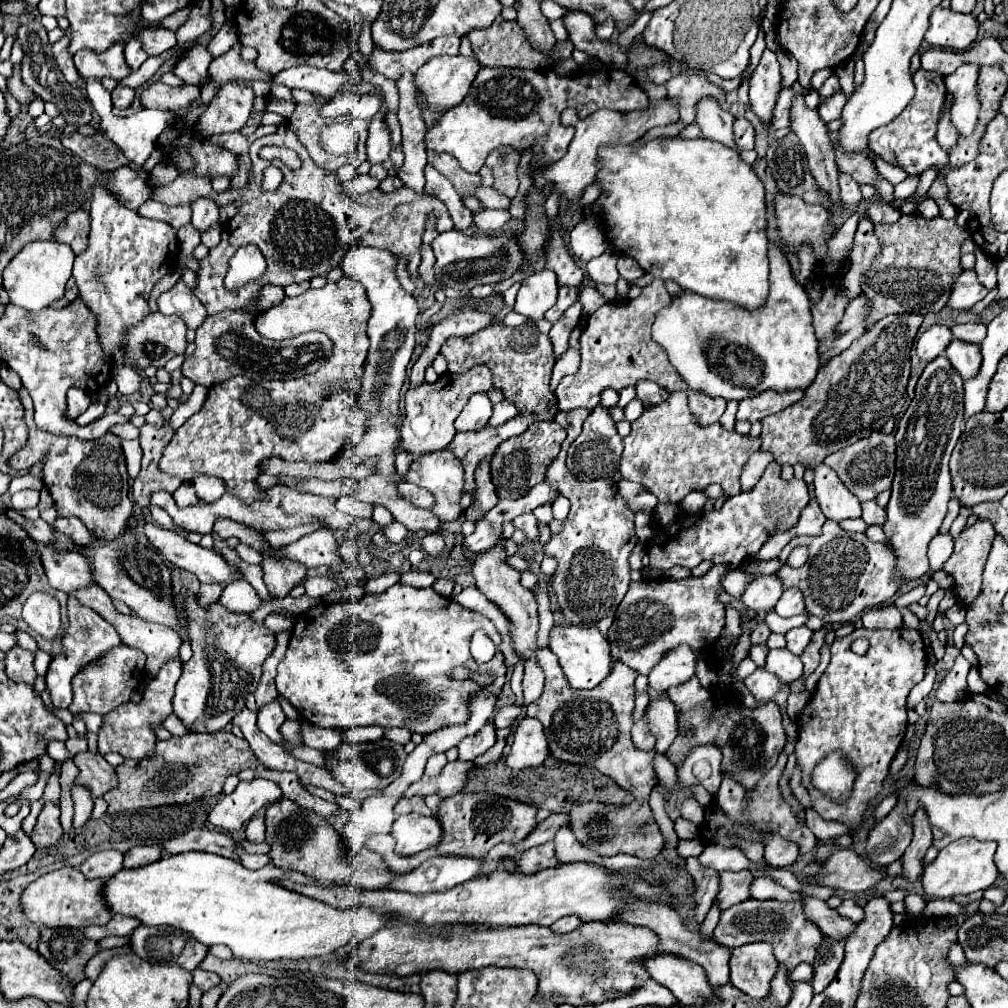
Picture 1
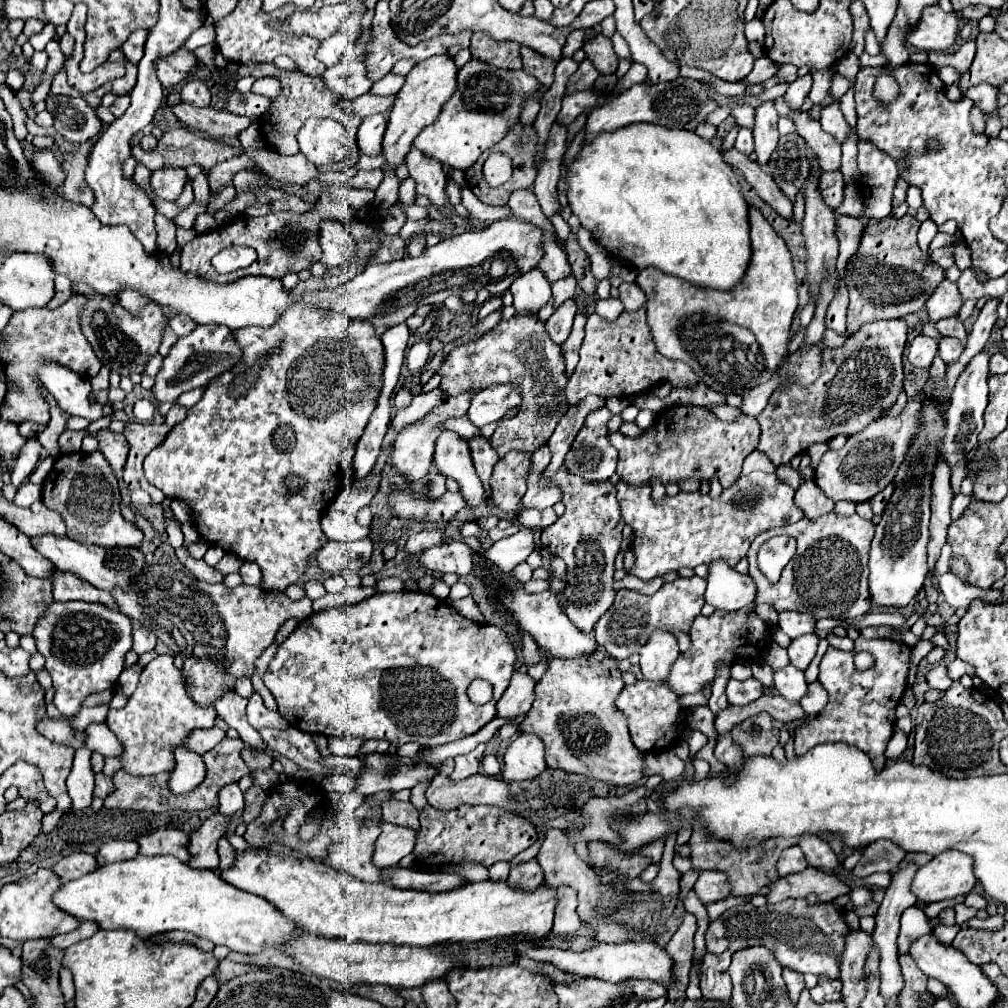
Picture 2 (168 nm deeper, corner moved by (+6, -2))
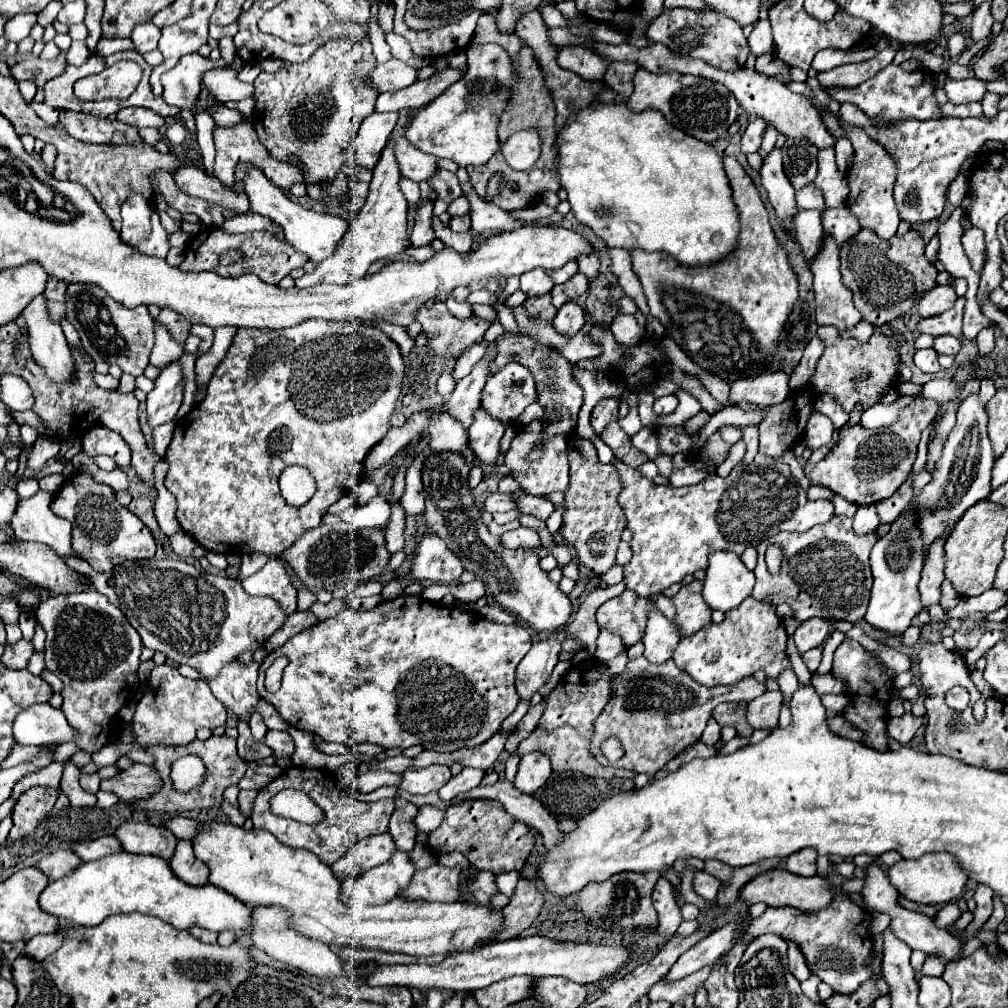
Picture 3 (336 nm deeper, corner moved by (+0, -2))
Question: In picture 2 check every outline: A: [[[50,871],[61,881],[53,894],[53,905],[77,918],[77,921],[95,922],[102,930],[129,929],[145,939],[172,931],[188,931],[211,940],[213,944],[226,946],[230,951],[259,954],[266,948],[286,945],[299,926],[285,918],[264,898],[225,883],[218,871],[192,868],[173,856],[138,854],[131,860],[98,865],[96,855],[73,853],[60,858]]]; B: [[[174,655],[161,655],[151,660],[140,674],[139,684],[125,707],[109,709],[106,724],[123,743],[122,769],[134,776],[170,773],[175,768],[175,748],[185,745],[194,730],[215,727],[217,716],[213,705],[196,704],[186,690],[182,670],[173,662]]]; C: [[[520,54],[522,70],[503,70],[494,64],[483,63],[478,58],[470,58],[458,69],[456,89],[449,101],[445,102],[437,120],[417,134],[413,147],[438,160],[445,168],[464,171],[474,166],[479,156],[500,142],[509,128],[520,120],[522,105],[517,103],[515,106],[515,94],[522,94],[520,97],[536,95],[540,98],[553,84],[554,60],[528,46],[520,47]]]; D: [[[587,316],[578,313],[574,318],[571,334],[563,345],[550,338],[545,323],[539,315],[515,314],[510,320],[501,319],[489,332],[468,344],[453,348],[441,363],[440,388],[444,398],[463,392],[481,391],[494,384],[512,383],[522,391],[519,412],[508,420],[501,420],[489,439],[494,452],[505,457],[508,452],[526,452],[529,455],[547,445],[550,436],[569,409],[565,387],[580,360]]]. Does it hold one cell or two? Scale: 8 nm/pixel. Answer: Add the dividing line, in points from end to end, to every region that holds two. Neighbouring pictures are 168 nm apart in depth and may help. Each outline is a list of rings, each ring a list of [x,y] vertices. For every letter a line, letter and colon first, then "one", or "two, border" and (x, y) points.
A: two, border (98, 865), (93, 871), (88, 871), (84, 875), (61, 883)
B: one
C: two, border (522, 69), (532, 75), (546, 88)
D: two, border (561, 345), (560, 349), (564, 359), (565, 372), (569, 375)

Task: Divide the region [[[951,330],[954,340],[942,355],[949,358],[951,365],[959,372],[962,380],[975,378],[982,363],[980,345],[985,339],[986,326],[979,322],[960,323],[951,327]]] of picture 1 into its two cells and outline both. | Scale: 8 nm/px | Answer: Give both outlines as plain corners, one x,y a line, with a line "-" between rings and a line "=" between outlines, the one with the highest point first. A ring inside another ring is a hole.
979,322
960,323
951,327
952,334
956,340
964,340
967,343
979,344
983,342
986,335
986,326
=
954,339
942,355
949,358
951,365
959,372
964,381
975,378
976,374
979,373
980,363
982,363
979,344

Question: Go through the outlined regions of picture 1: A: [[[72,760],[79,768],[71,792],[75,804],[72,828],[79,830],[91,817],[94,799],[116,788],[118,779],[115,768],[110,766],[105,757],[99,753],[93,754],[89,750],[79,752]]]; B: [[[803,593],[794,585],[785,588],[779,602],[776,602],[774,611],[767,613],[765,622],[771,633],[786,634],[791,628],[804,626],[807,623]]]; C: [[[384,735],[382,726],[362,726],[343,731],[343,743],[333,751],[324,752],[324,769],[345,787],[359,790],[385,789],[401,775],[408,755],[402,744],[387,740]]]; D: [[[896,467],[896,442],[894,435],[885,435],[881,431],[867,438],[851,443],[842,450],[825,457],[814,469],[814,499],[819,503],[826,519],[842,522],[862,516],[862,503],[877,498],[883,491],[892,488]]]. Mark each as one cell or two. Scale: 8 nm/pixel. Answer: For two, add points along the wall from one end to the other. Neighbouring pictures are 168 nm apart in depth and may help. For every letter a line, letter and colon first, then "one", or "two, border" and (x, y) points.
A: two, border (73, 788), (81, 785), (94, 798)
B: two, border (774, 610), (784, 617), (800, 613), (806, 614)
C: two, border (384, 737), (358, 744), (343, 742)
D: two, border (823, 463), (836, 473), (840, 481), (861, 503)

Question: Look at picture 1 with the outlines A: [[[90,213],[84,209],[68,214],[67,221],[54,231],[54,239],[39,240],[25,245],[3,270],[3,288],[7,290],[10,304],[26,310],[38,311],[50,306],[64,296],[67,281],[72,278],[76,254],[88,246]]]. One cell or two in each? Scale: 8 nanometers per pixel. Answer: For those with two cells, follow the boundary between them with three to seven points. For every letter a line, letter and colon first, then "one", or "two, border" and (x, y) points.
A: two, border (54, 238), (56, 241), (65, 242), (75, 254)

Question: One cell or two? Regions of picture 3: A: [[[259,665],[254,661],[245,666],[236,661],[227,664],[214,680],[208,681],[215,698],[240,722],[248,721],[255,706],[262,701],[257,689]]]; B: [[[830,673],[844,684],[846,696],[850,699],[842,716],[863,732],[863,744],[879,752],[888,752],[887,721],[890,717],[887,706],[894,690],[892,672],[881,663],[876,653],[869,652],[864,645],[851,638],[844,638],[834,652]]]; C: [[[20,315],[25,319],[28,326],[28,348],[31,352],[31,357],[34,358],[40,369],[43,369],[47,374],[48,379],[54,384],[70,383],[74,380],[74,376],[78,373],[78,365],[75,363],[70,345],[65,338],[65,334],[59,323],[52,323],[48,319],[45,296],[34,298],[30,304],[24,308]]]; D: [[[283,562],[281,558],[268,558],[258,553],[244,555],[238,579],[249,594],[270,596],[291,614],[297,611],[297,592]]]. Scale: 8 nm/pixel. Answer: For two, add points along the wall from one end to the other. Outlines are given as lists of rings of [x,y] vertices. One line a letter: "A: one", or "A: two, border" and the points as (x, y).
A: one
B: one
C: one
D: two, border (268, 558), (259, 569), (242, 581)

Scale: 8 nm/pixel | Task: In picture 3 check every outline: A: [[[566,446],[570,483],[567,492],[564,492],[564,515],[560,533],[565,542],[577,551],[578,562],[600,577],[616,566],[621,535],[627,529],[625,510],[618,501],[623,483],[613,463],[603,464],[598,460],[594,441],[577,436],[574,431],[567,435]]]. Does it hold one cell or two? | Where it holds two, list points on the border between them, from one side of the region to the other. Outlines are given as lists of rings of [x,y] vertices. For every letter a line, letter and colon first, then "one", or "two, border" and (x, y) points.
A: one

